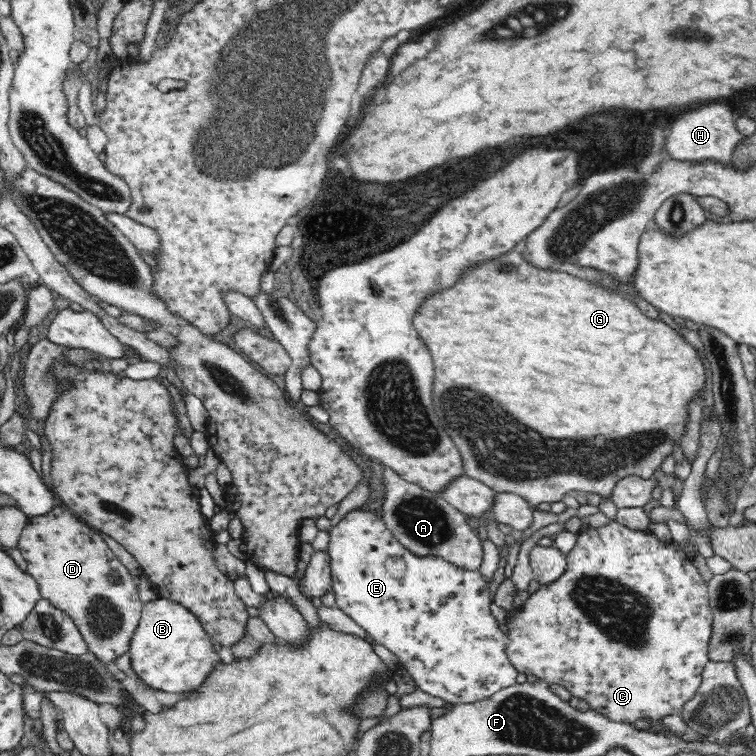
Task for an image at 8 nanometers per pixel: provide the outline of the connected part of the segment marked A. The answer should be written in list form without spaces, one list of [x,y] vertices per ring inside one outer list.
[[[392,468],[382,469],[384,499],[380,503],[382,503],[386,527],[394,533],[394,537],[418,556],[441,556],[442,559],[460,568],[478,571],[484,556],[482,541],[466,523],[466,515],[452,504],[448,504],[442,494],[406,482]]]

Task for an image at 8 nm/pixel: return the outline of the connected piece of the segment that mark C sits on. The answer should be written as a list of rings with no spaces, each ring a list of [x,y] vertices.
[[[611,521],[608,526],[588,532],[581,530],[580,536],[573,549],[567,554],[566,572],[558,580],[550,584],[542,584],[538,591],[526,599],[520,610],[512,611],[508,626],[509,642],[507,655],[510,663],[514,664],[518,673],[524,673],[529,678],[545,678],[550,684],[563,686],[572,697],[586,699],[594,711],[609,716],[615,721],[636,722],[638,719],[652,719],[660,721],[669,714],[681,712],[686,704],[698,691],[702,684],[702,672],[708,659],[708,644],[713,630],[713,613],[709,605],[707,583],[699,570],[694,566],[692,556],[684,552],[677,545],[660,542],[658,538],[650,538],[642,532],[620,525],[618,521]]]

